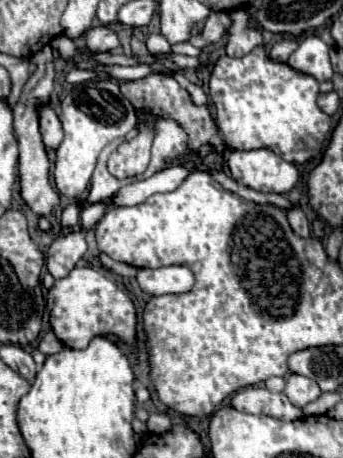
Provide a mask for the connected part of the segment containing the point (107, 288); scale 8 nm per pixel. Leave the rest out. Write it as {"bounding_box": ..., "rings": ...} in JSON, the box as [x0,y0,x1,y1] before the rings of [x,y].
{"bounding_box":[47,266,137,349],"rings":[[[76,266],[75,269],[69,271],[67,277],[63,279],[57,279],[53,283],[53,287],[49,289],[49,295],[47,295],[47,305],[49,305],[49,323],[51,323],[51,329],[53,333],[59,337],[59,341],[67,347],[73,347],[73,349],[85,349],[87,343],[97,337],[97,335],[107,335],[107,333],[113,333],[117,335],[121,341],[125,343],[133,343],[135,339],[135,323],[137,323],[137,317],[135,317],[135,305],[131,303],[131,299],[117,287],[117,284],[113,278],[113,274],[103,268],[102,266]]]}

